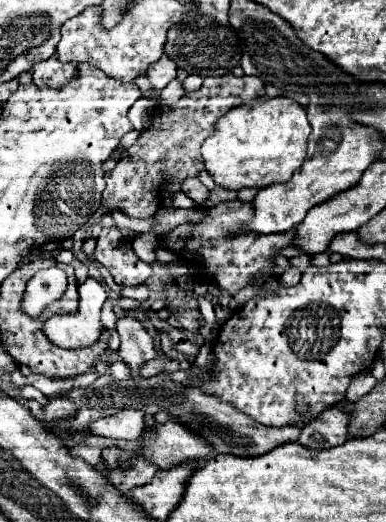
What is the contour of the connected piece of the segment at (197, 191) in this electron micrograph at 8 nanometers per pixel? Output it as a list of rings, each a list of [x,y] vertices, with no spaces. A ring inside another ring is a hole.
[[[189,177],[183,181],[183,189],[181,189],[189,199],[193,199],[197,205],[205,203],[207,197],[209,197],[209,191],[207,187],[197,179],[197,177]]]

